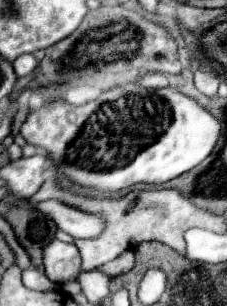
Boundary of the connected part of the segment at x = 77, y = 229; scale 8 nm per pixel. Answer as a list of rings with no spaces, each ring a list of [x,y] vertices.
[[[45,200],[39,202],[37,206],[41,206],[41,210],[45,210],[45,214],[49,214],[57,222],[59,230],[67,232],[73,238],[95,238],[101,236],[105,228],[103,216],[87,214],[59,200]]]

